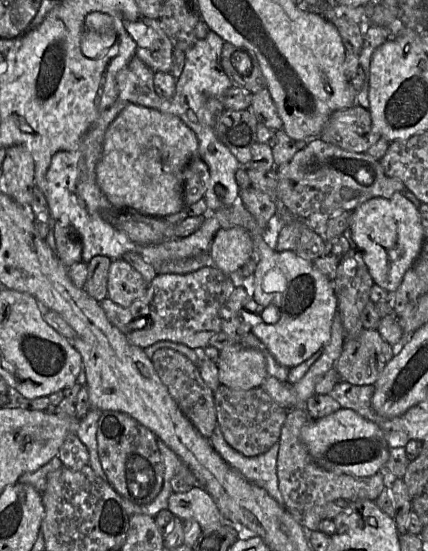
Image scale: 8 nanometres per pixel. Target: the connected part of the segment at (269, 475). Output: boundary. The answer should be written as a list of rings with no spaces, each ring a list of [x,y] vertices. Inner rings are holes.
[[[219,424],[215,427],[209,441],[227,464],[237,470],[248,481],[265,489],[281,506],[285,507],[277,477],[279,442],[276,442],[263,454],[247,457],[233,449],[226,442]]]

